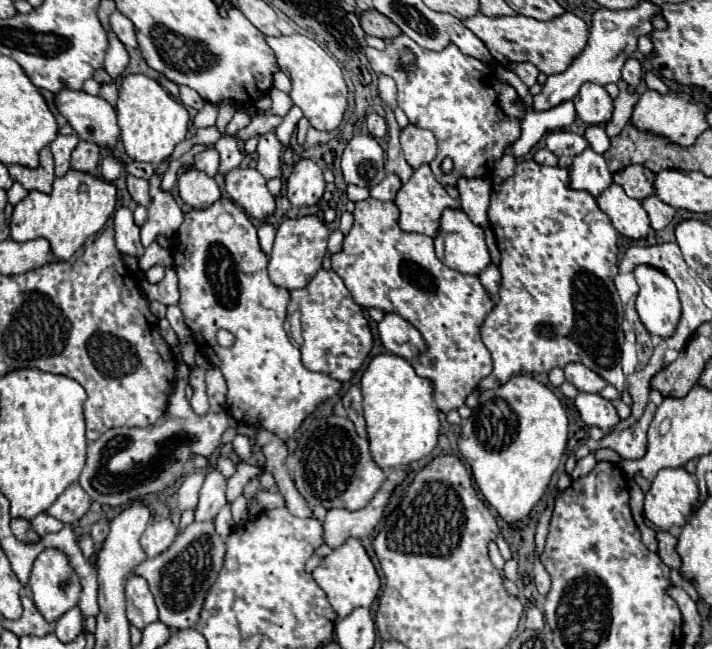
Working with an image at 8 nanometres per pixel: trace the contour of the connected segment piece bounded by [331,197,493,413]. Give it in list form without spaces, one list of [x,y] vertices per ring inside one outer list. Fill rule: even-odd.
[[[365,199],[355,203],[353,211],[353,229],[345,237],[343,251],[331,255],[333,259],[333,271],[345,281],[347,289],[351,291],[355,303],[361,309],[379,309],[383,313],[397,313],[405,321],[417,327],[421,337],[425,339],[425,353],[417,355],[411,363],[415,373],[419,377],[427,377],[433,385],[433,399],[439,411],[447,413],[451,409],[459,409],[467,395],[473,391],[473,387],[485,379],[491,369],[491,353],[483,345],[479,337],[479,327],[485,319],[485,315],[493,309],[493,299],[483,289],[481,281],[475,275],[463,275],[459,271],[449,269],[443,265],[435,251],[433,251],[433,239],[421,233],[405,233],[399,229],[399,209],[395,203],[379,203],[375,199]]]

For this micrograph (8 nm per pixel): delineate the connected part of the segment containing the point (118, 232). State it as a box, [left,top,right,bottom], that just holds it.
[113,207,143,255]

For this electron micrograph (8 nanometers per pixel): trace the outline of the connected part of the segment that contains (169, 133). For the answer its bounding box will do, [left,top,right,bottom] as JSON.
[117,75,187,165]

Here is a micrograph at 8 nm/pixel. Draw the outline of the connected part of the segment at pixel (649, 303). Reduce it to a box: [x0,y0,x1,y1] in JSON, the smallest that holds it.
[633,265,681,339]

